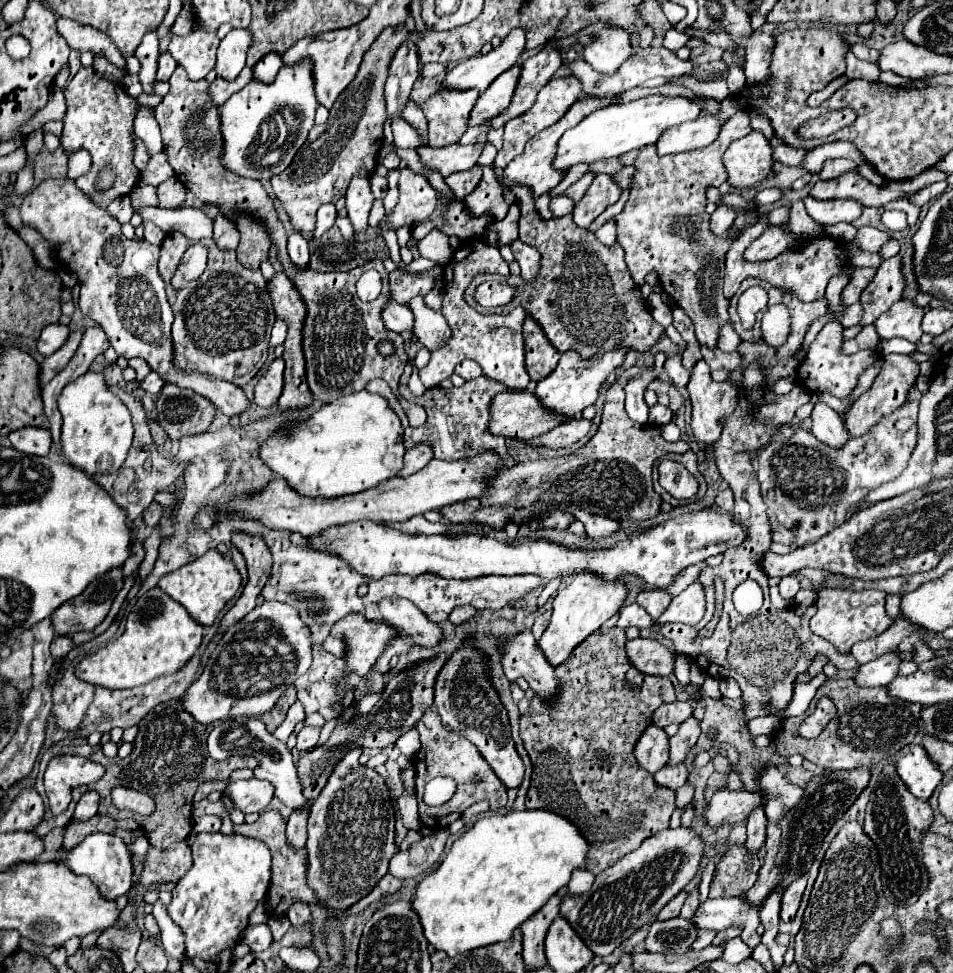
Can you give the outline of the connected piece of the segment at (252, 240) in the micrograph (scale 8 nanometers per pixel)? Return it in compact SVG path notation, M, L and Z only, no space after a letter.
M226 214L226 216L236 220L240 232L240 244L236 248L240 264L244 264L246 268L258 268L260 262L268 258L268 250L270 250L268 234L252 216L246 214Z

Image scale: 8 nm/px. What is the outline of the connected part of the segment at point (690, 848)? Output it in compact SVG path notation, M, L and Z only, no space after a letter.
M666 828L646 838L640 848L620 858L616 866L598 874L594 886L586 894L566 898L560 906L560 914L570 922L594 956L610 956L696 876L704 848L704 838L692 828Z

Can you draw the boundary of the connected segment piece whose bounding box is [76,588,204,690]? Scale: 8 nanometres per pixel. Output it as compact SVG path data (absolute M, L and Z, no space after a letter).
M152 588L132 606L126 618L124 634L98 652L84 656L76 666L76 676L110 690L142 686L154 678L178 672L198 652L202 638L204 626L200 626L200 622L196 622L184 606L168 598L164 590Z

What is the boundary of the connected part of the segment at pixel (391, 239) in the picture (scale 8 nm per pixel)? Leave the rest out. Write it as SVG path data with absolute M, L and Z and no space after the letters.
M384 230L382 236L389 248L390 259L396 264L398 270L403 274L410 274L410 276L420 276L420 272L408 272L408 270L405 270L406 263L400 258L400 246L394 230Z

